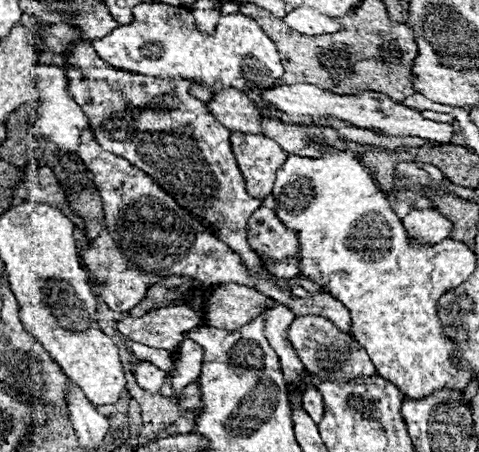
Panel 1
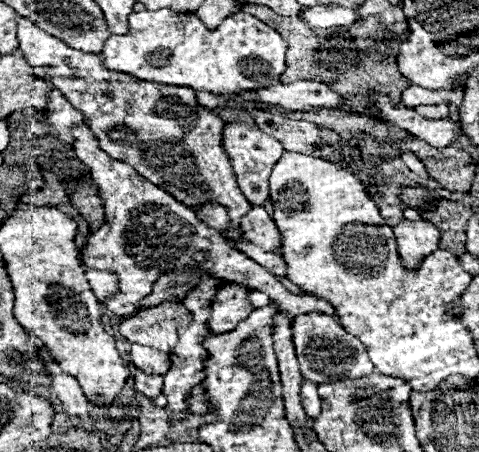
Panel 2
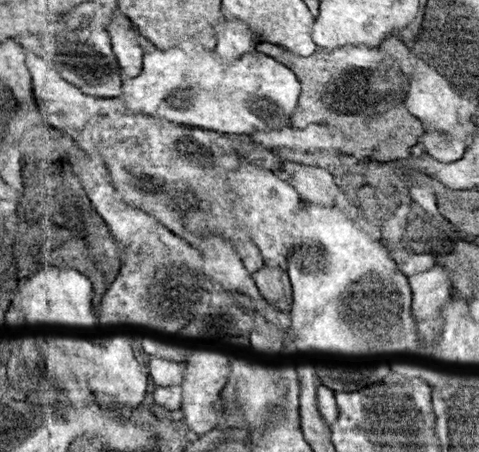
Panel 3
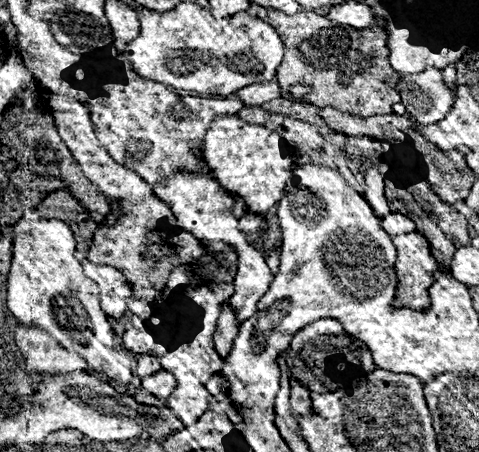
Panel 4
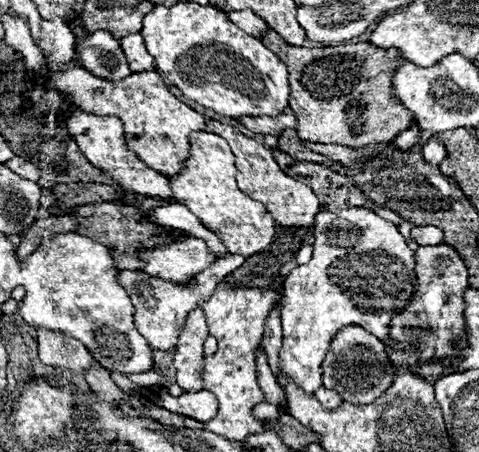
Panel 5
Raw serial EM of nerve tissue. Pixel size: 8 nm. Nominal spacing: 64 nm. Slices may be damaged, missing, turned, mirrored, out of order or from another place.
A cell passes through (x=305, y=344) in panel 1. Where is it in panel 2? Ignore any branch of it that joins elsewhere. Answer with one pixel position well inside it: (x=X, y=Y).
(x=327, y=354)

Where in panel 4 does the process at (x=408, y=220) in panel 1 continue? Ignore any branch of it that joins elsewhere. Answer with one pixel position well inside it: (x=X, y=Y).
(x=415, y=268)

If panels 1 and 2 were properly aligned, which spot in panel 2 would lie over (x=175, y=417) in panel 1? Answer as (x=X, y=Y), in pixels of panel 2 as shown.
(x=170, y=423)

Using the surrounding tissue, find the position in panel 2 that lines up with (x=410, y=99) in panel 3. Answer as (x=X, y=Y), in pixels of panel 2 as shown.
(x=395, y=56)

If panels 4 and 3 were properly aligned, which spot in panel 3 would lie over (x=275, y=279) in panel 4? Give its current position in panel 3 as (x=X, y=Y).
(x=288, y=335)

